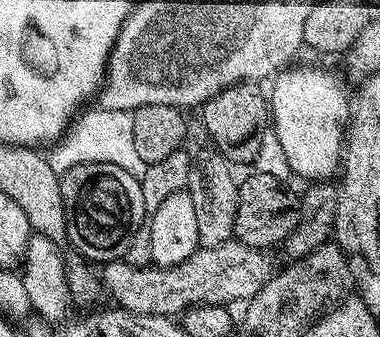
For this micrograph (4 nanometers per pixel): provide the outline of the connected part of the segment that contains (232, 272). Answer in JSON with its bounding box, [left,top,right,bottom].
[100,241,274,316]

